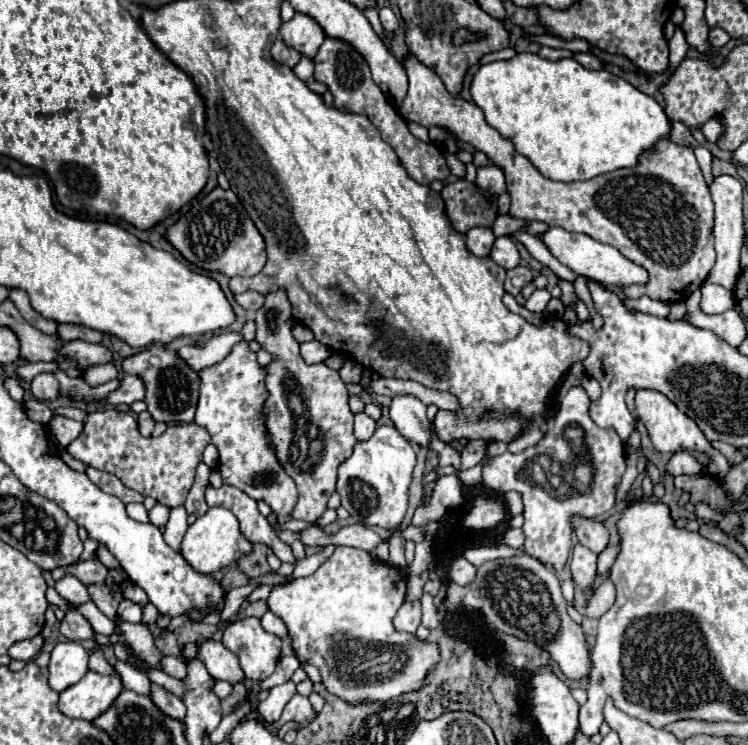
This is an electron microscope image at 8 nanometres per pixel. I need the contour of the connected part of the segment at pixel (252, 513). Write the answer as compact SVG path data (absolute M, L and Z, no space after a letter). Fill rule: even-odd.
M208 486L206 488L206 502L208 502L208 506L228 508L238 518L240 532L242 532L242 536L248 542L252 542L252 544L266 544L268 548L272 548L272 552L282 562L290 562L290 564L298 562L294 558L290 546L284 544L284 542L280 542L280 538L274 532L274 528L258 512L256 500L252 500L250 496L246 496L238 488L234 488L234 486L222 486L222 488L216 490L216 488Z

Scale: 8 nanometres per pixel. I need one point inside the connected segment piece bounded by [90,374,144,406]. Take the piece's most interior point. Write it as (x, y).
(131, 388)

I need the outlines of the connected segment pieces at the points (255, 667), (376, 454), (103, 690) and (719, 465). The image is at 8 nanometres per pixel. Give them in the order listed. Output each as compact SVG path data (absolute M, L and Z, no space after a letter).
M258 618L230 622L224 630L222 644L238 656L248 680L268 678L280 656L280 638L268 634Z
M380 426L380 428L376 428L376 432L370 440L356 444L352 456L338 470L336 492L342 496L342 506L352 516L360 518L360 514L354 510L354 506L350 502L350 482L356 478L356 480L366 482L368 486L372 486L376 490L378 504L374 508L374 514L370 514L362 522L366 526L382 526L386 530L394 530L394 534L390 536L390 560L388 560L388 564L398 566L398 568L406 566L404 538L402 538L402 530L398 530L398 528L400 528L404 514L406 514L406 508L408 508L408 488L412 482L414 466L416 466L416 454L414 454L410 442L394 426Z
M90 670L78 684L60 694L60 712L70 718L84 718L90 722L106 712L120 692L122 680L118 672L104 676Z
M638 390L636 392L636 416L644 422L644 426L648 428L650 440L654 444L654 448L658 452L678 452L682 450L702 450L710 456L710 464L708 464L708 474L716 476L716 478L724 478L726 472L730 470L728 460L710 446L710 442L706 440L706 436L700 432L700 428L696 426L696 422L692 418L688 418L684 412L680 412L664 394L656 392L656 390Z

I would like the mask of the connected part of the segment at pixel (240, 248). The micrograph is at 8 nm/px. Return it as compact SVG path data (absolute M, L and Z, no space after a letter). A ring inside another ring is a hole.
M214 188L208 196L194 202L188 212L168 230L168 240L182 252L186 260L206 272L222 272L226 276L254 276L266 264L266 244L258 228L250 220L242 202L232 190Z

